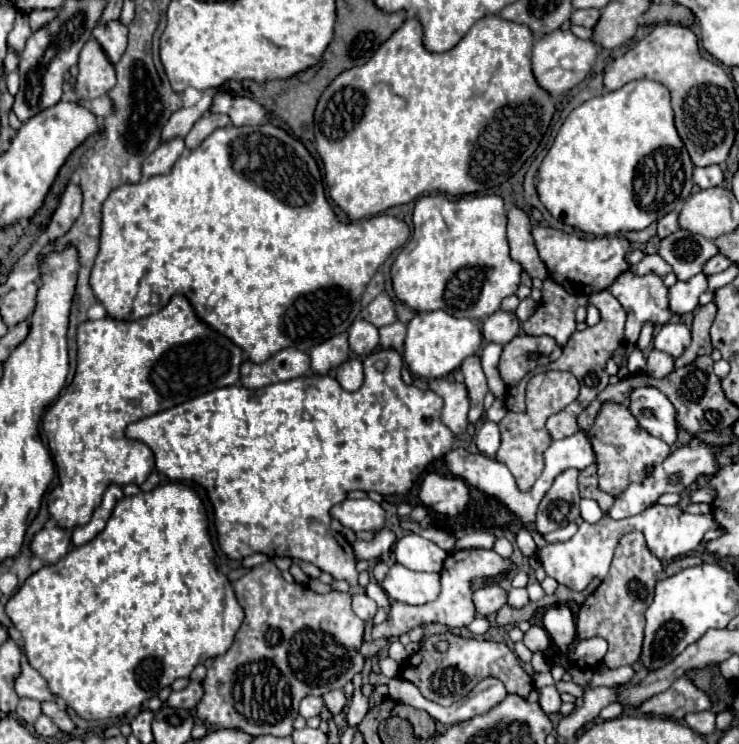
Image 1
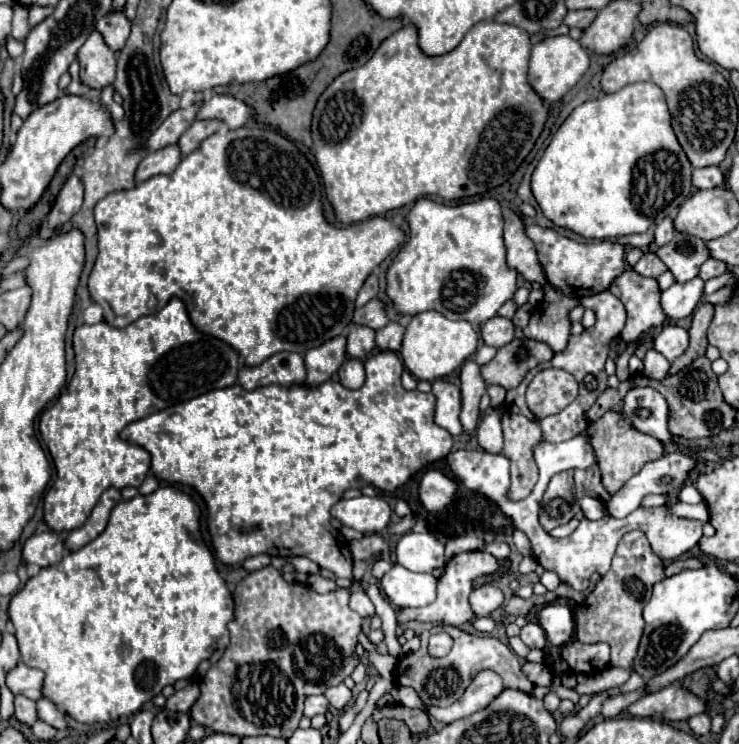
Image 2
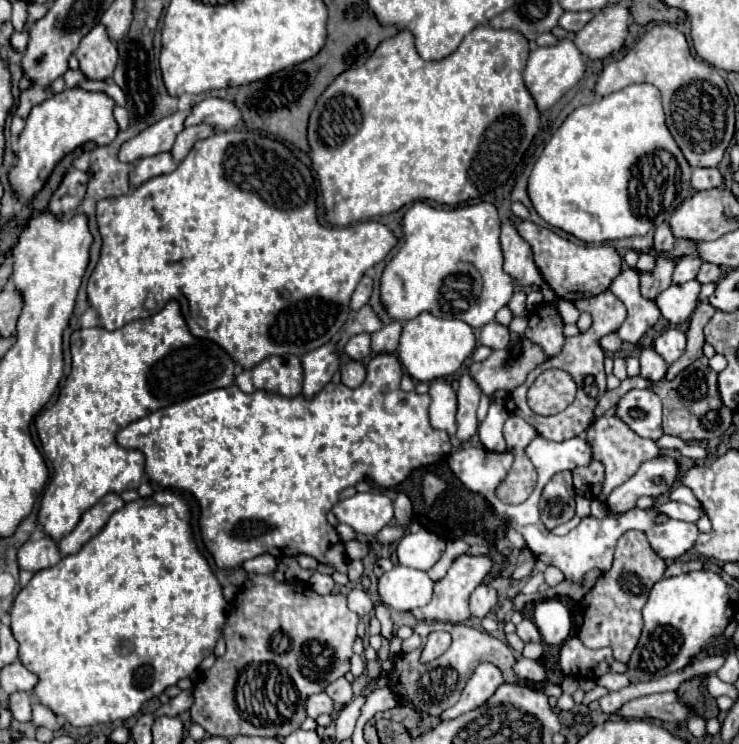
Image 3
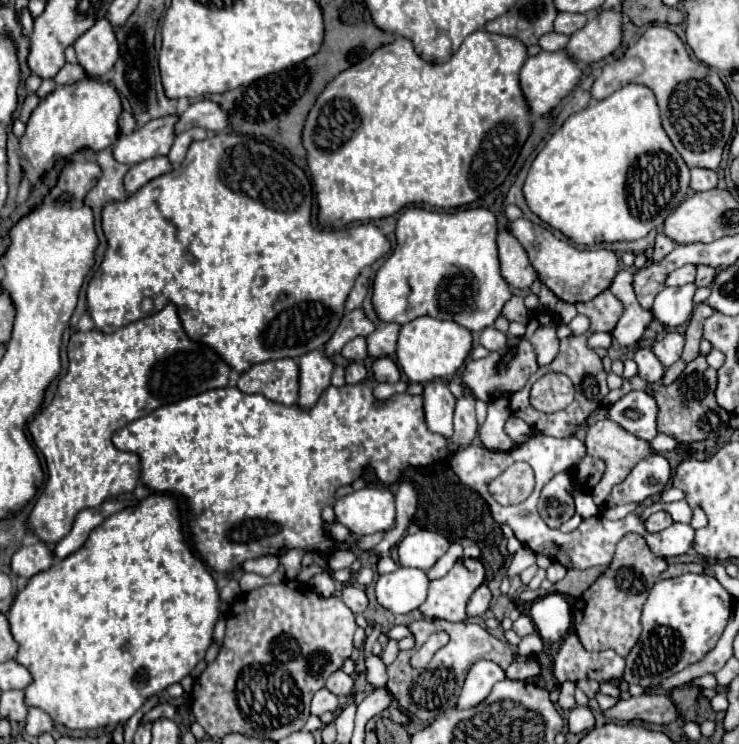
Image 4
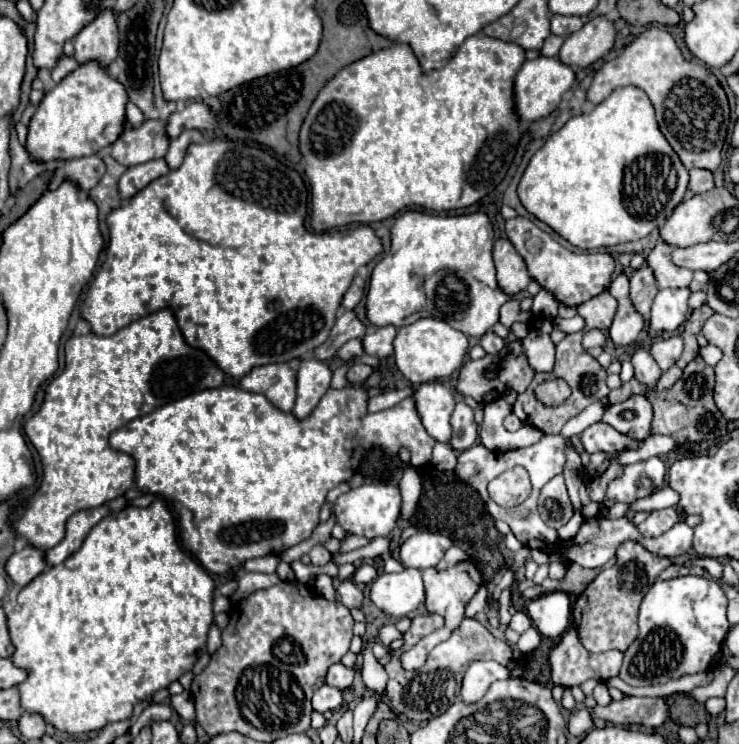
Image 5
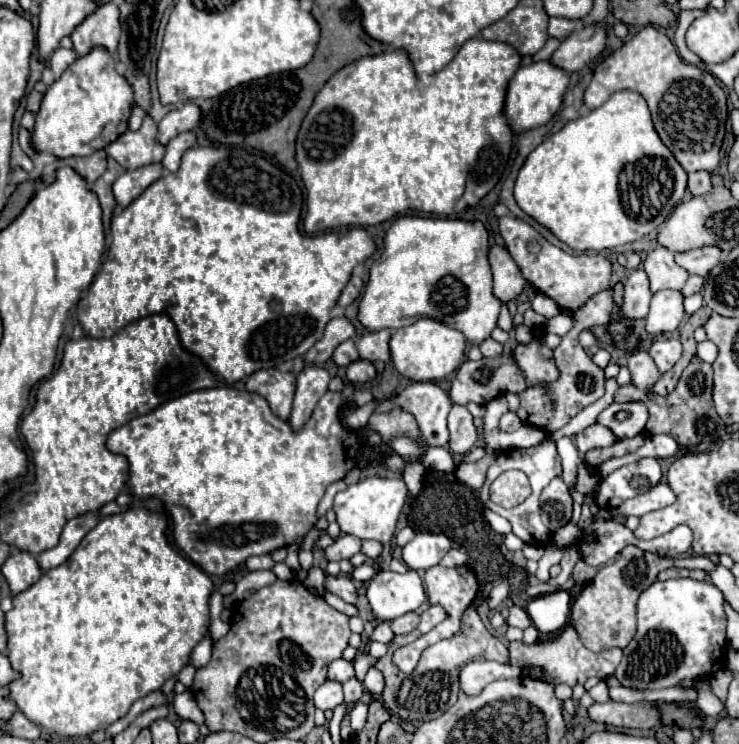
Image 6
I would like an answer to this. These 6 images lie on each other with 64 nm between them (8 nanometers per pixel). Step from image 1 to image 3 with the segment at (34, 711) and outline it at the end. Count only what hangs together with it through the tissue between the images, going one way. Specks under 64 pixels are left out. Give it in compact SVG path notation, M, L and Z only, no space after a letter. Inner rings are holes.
M14 692L8 696L8 708L18 722L30 722L32 718L30 704L32 704L32 696L28 692Z

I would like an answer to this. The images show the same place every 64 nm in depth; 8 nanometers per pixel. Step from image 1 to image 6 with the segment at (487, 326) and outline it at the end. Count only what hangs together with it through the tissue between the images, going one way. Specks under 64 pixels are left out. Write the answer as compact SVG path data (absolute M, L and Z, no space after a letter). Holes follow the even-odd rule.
M486 338L486 340L480 344L480 352L482 352L484 358L496 358L496 356L502 354L502 346L500 346L496 340Z

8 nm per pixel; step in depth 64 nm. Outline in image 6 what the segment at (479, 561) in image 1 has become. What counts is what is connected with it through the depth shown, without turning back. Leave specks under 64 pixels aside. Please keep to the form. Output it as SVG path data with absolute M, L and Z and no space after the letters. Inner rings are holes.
M432 566L426 570L424 586L430 604L442 604L454 620L460 620L464 608L478 594L478 580L468 566Z

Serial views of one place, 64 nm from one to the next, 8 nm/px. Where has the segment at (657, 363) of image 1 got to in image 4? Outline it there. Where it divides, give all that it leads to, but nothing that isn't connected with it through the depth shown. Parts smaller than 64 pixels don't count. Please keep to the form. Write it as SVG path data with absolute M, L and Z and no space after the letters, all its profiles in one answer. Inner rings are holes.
M638 350L634 354L634 362L638 364L638 376L650 384L660 382L664 376L664 368L652 350Z

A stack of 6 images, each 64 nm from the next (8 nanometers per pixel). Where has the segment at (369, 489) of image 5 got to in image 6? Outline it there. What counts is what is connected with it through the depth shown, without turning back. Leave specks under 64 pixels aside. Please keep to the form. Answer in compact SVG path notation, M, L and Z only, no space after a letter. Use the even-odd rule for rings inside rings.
M380 476L364 478L336 494L334 498L336 522L344 534L352 534L360 540L376 540L386 548L394 536L396 520L400 516L406 498L408 488L402 478L380 478Z

